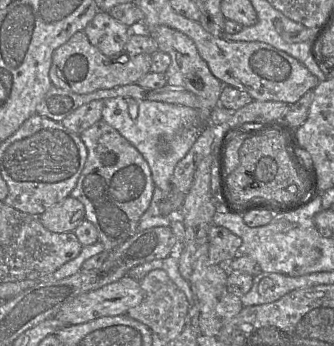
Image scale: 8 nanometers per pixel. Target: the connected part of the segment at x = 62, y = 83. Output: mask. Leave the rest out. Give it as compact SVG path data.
M79 31L54 51L49 78L52 85L59 89L84 95L97 90L134 84L150 72L151 64L151 55L132 55L124 50L119 55L107 57L90 44L83 31Z

